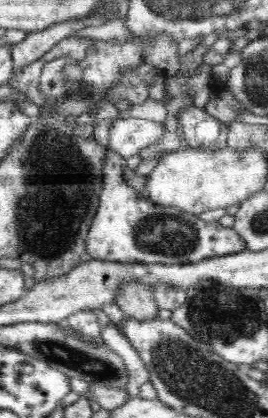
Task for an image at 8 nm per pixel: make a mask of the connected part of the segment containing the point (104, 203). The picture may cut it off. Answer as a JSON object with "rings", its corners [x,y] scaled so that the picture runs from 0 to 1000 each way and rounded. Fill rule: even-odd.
{"rings":[[[403,359],[384,390],[384,431],[369,462],[369,488],[358,514],[332,543],[321,591],[336,612],[407,627],[440,629],[567,629],[604,634],[679,634],[731,629],[769,617],[840,612],[910,600],[918,579],[873,545],[832,543],[817,531],[769,531],[746,517],[672,502],[660,495],[575,488],[515,459],[466,431],[459,404],[470,404],[474,380],[440,366]]]}

